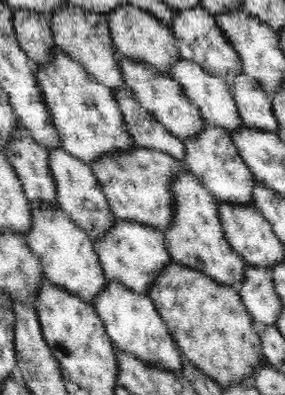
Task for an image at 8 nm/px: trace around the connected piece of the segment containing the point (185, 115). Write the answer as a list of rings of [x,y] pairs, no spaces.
[[[118,51],[118,63],[123,72],[123,80],[125,85],[133,90],[133,95],[141,106],[148,112],[152,113],[152,117],[159,121],[172,135],[180,140],[193,139],[205,128],[206,123],[201,115],[199,106],[191,102],[184,94],[183,87],[177,80],[171,78],[167,73],[156,71],[155,68],[135,62],[125,58]]]

